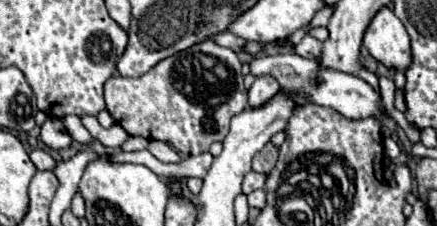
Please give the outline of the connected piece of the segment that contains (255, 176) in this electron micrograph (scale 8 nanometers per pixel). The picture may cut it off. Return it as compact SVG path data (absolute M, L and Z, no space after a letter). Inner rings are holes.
M249 171L247 175L245 175L245 181L243 181L243 193L251 193L251 191L255 191L255 189L261 189L263 185L265 185L265 181L267 181L267 175L265 173L257 173L257 171Z

